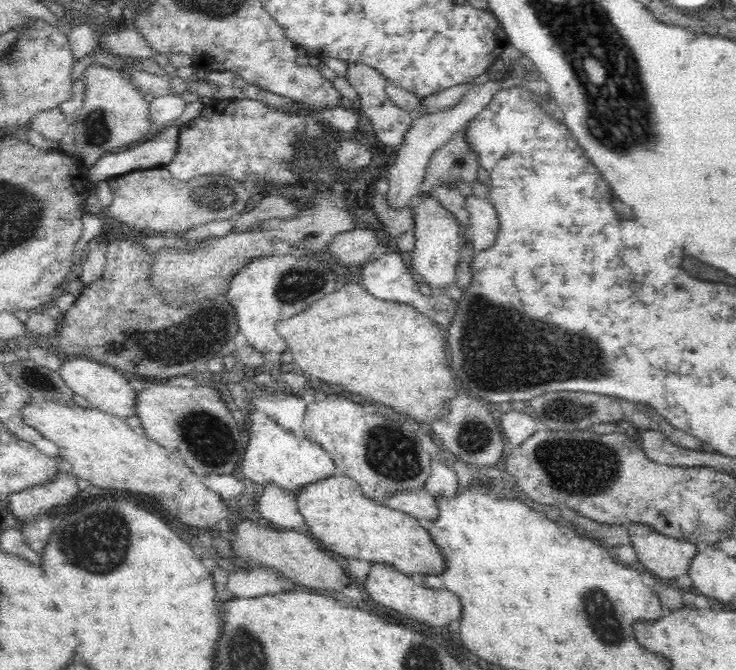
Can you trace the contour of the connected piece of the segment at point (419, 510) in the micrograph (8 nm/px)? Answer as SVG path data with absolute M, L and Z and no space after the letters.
M425 487L390 494L384 504L392 509L405 512L420 521L427 522L438 518L436 499L429 494Z

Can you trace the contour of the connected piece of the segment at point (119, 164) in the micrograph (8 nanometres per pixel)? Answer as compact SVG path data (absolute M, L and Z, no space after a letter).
M168 126L164 131L118 154L105 153L88 171L88 180L94 183L135 171L162 167L172 162L178 153L179 130L182 126Z

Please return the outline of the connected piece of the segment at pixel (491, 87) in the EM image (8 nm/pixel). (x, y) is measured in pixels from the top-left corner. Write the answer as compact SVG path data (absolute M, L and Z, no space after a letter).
M495 79L483 84L476 85L470 92L464 94L464 98L460 102L446 110L446 112L436 112L436 114L425 114L421 117L414 117L412 126L408 128L406 136L404 136L404 144L397 149L397 158L394 164L390 167L388 174L388 190L385 194L390 208L398 210L404 206L411 205L419 192L419 184L424 180L428 163L431 156L440 150L444 144L448 144L455 132L465 128L471 120L491 104L491 100L495 94L499 94L499 89L502 82Z

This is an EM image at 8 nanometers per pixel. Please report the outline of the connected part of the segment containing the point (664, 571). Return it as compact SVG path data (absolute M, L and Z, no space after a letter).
M628 524L638 560L657 580L678 578L689 572L697 545L652 532L644 524Z

